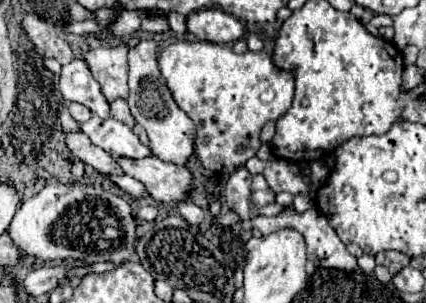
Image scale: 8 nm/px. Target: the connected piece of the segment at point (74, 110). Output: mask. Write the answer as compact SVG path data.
M71 102L71 104L69 104L69 112L71 112L71 116L73 116L79 124L83 124L83 122L87 122L87 120L91 118L91 110L85 108L83 104L77 104L77 102Z

